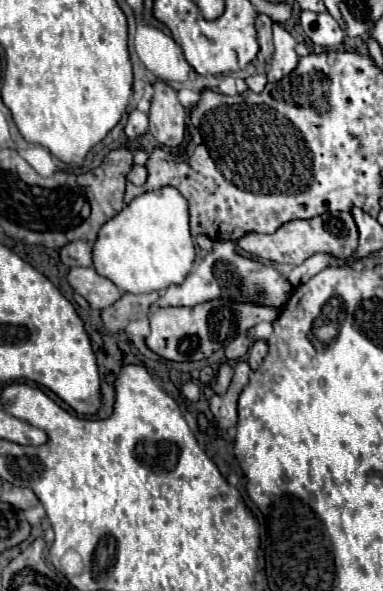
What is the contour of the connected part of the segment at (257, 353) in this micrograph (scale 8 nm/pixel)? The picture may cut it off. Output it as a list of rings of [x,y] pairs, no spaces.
[[[257,340],[249,350],[249,366],[251,366],[251,370],[257,370],[265,356],[267,356],[267,344],[263,340]]]

